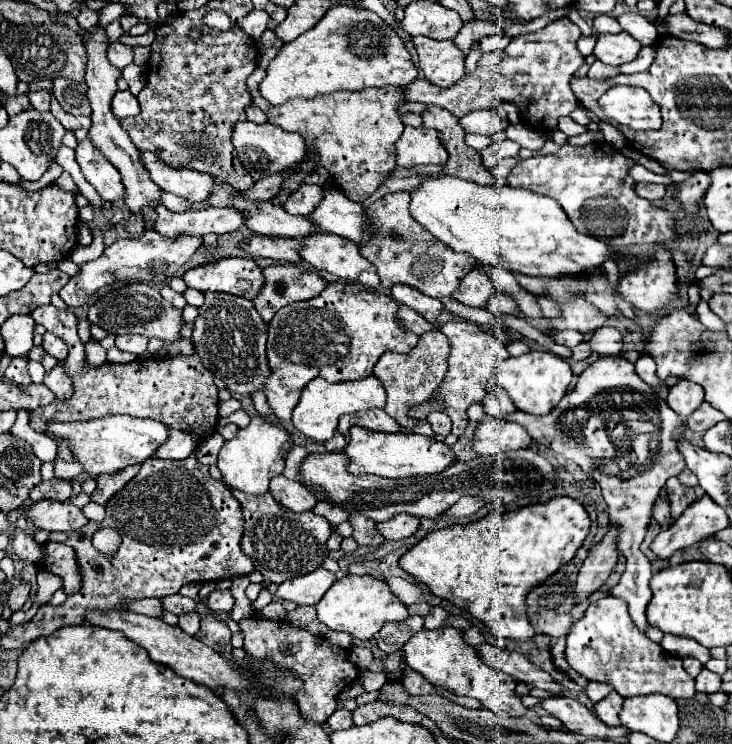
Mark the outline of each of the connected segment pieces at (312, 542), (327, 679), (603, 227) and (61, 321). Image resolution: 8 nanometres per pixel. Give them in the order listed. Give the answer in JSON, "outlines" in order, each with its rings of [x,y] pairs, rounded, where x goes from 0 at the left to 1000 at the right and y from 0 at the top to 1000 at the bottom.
{"outlines":[[[[316,659],[327,672],[335,696],[335,712],[329,723],[329,739],[346,753],[351,769],[359,772],[365,782],[384,785],[392,777],[414,774],[433,766],[447,750],[447,723],[452,720],[452,704],[428,688],[398,688],[378,677],[370,661],[357,667],[332,664],[329,659]]],[[[340,828],[327,833],[327,844],[332,849],[335,866],[332,874],[337,882],[351,884],[351,887],[370,887],[381,898],[392,898],[403,911],[414,914],[414,927],[403,933],[406,949],[414,962],[422,968],[430,968],[436,973],[444,973],[447,965],[460,954],[460,933],[482,919],[490,909],[490,901],[485,892],[477,887],[477,876],[449,866],[441,855],[430,855],[414,844],[406,844],[389,833],[367,833],[359,828]]],[[[807,191],[802,196],[780,196],[769,194],[758,207],[753,210],[725,210],[723,215],[709,215],[706,223],[693,237],[693,247],[698,253],[720,253],[742,263],[753,263],[764,272],[775,293],[783,298],[783,304],[802,317],[827,323],[835,333],[857,333],[862,328],[906,328],[906,325],[922,325],[922,298],[919,288],[903,280],[895,280],[889,272],[873,266],[865,255],[865,239],[859,237],[859,226],[867,218],[854,212],[843,199],[837,199],[829,191]]],[[[72,409],[64,411],[53,411],[48,414],[48,419],[42,419],[42,425],[48,427],[51,435],[61,438],[61,444],[67,444],[70,449],[81,452],[92,468],[94,468],[94,478],[89,481],[89,497],[92,505],[100,511],[100,532],[92,540],[72,540],[56,551],[45,551],[42,554],[42,575],[68,586],[64,581],[64,567],[108,567],[108,565],[124,565],[124,562],[141,562],[149,556],[173,556],[173,559],[190,559],[190,562],[206,562],[214,565],[220,570],[228,570],[231,575],[239,578],[250,578],[258,581],[264,586],[288,586],[294,581],[294,573],[299,567],[296,559],[296,519],[292,515],[292,504],[283,497],[269,476],[264,478],[223,478],[223,481],[190,481],[184,487],[176,489],[152,489],[143,487],[138,492],[122,492],[119,489],[119,478],[116,478],[116,465],[111,460],[111,454],[105,452],[105,425],[97,417],[81,417]]]]}

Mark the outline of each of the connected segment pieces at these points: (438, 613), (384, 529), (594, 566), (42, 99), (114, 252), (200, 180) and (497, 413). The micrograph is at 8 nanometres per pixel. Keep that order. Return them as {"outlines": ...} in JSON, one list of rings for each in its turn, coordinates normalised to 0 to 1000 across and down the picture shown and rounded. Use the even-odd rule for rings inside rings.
{"outlines":[[[[594,815],[594,817],[589,817],[589,823],[586,823],[586,828],[581,831],[581,844],[600,844],[600,841],[605,841],[605,836],[608,836],[608,831],[613,828],[613,823],[608,820],[608,817],[602,817],[602,815]]],[[[542,691],[534,699],[518,702],[515,712],[523,718],[526,726],[542,727],[559,720],[564,720],[570,715],[572,707],[572,696],[570,694],[556,694],[556,691]]],[[[832,707],[832,715],[827,718],[827,723],[805,739],[796,761],[791,763],[791,774],[788,774],[788,782],[786,782],[786,812],[794,812],[799,809],[810,796],[816,796],[829,774],[835,772],[835,766],[840,763],[843,758],[843,747],[846,747],[846,739],[843,739],[843,710],[840,707]]],[[[40,124],[40,137],[48,148],[67,148],[67,137],[70,137],[70,124]]],[[[201,309],[193,320],[173,320],[160,323],[152,331],[143,333],[143,339],[127,349],[111,358],[111,368],[97,374],[83,390],[81,398],[89,403],[94,414],[108,414],[122,406],[127,392],[135,387],[154,382],[157,376],[173,382],[173,379],[220,379],[236,374],[236,368],[277,331],[275,317],[258,317],[247,315],[245,320],[223,320],[214,309]]],[[[193,204],[190,207],[195,223],[201,223],[204,239],[228,258],[245,261],[255,266],[258,272],[272,272],[280,269],[288,261],[291,242],[283,234],[272,234],[264,228],[247,228],[247,226],[234,226],[228,223],[220,212],[214,212],[206,204]]],[[[684,522],[671,524],[657,543],[660,543],[663,556],[671,559],[671,562],[690,562],[693,556],[698,556],[698,554],[706,551],[706,548],[701,546],[701,540],[695,538],[695,532],[693,532]]]]}

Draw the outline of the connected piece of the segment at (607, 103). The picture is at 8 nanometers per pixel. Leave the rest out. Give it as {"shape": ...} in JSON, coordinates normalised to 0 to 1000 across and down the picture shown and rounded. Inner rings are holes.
{"shape":[[[840,116],[818,132],[818,142],[835,161],[865,175],[900,175],[903,148],[884,121],[870,116]]]}

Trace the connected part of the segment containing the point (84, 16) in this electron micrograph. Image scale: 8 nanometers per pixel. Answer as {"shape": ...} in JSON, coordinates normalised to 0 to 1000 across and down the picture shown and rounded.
{"shape":[[[111,11],[111,19],[105,22],[105,32],[108,32],[108,38],[116,43],[116,40],[122,40],[124,32],[133,30],[133,24],[135,24],[133,16],[127,16],[127,13],[122,13],[122,11]]]}

